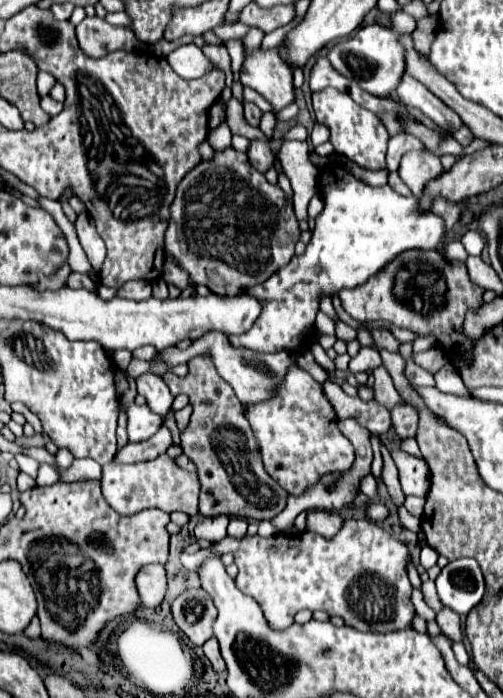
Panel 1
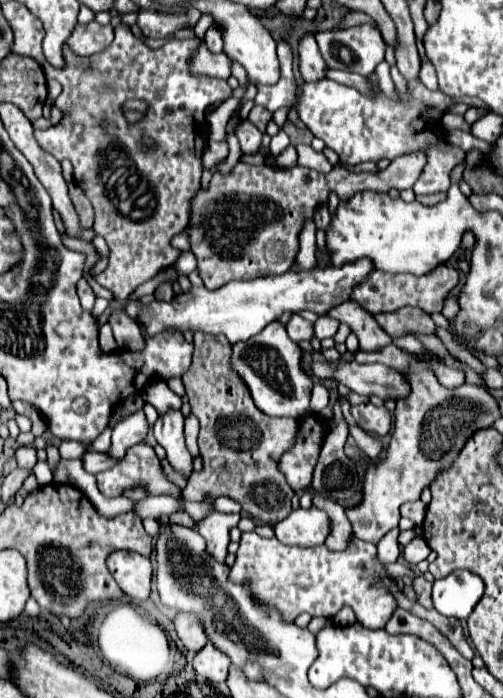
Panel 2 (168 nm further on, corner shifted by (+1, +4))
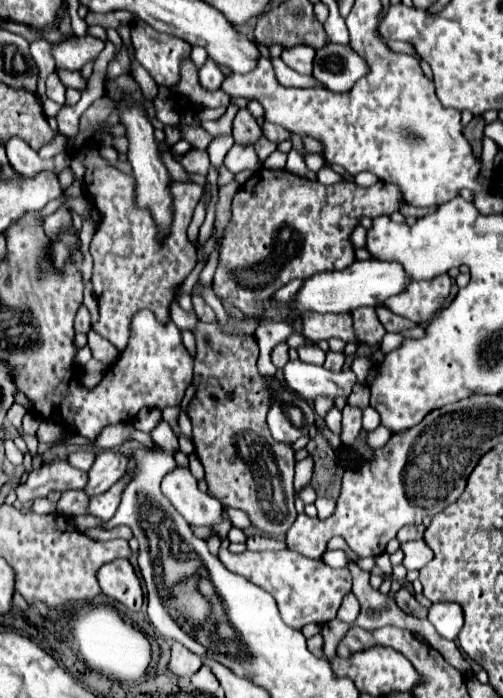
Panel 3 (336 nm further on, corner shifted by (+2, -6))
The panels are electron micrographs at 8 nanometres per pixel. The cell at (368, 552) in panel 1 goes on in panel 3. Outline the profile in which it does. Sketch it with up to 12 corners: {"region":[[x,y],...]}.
{"region":[[288,548],[220,550],[270,592],[296,630],[328,624],[352,594],[348,568]]}

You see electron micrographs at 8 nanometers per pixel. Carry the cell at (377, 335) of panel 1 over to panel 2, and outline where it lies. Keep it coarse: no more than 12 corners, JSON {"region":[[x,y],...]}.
{"region":[[417,308],[377,314],[391,338],[435,332],[431,316]]}

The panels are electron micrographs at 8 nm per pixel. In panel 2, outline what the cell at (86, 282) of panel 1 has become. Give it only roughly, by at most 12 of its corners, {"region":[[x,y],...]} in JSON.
{"region":[[87,280],[79,282],[77,292],[81,306],[91,310],[95,294]]}

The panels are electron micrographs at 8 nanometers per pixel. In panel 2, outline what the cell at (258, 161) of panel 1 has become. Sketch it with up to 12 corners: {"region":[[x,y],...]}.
{"region":[[241,120],[235,134],[243,154],[259,152],[263,132]]}

